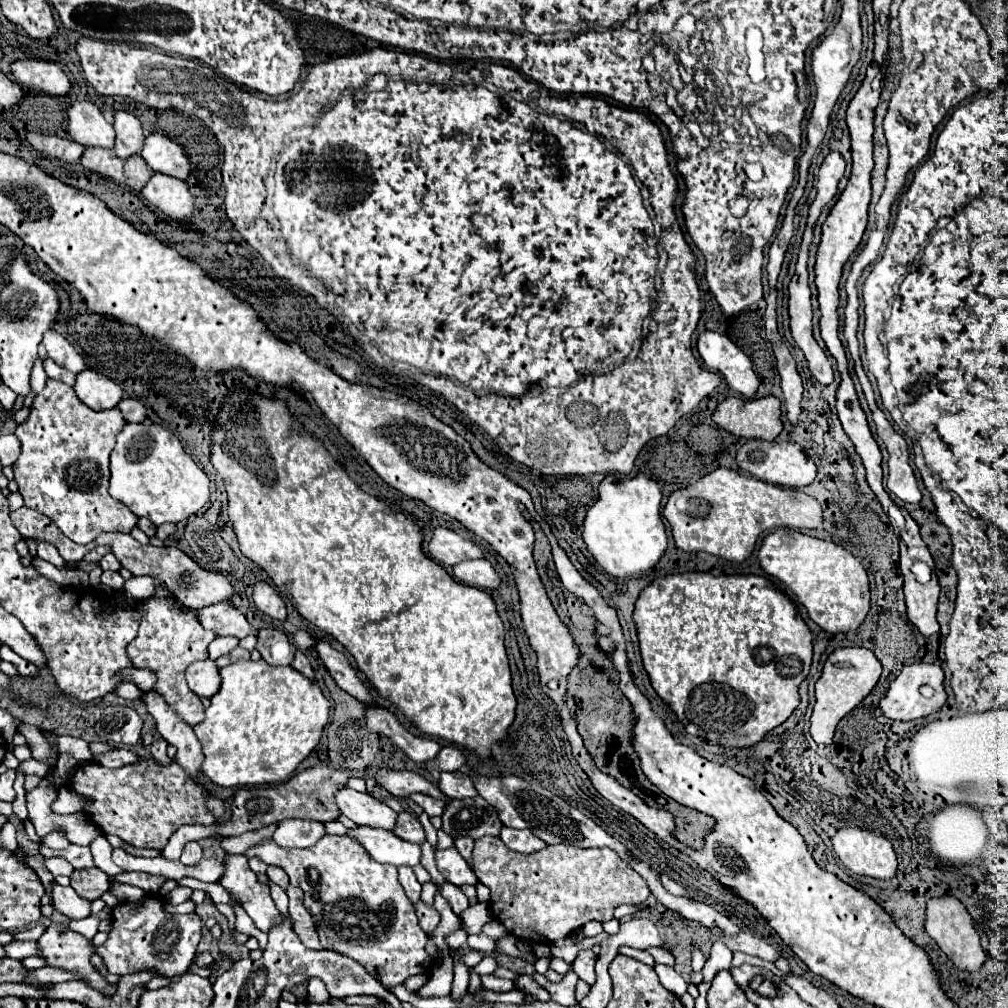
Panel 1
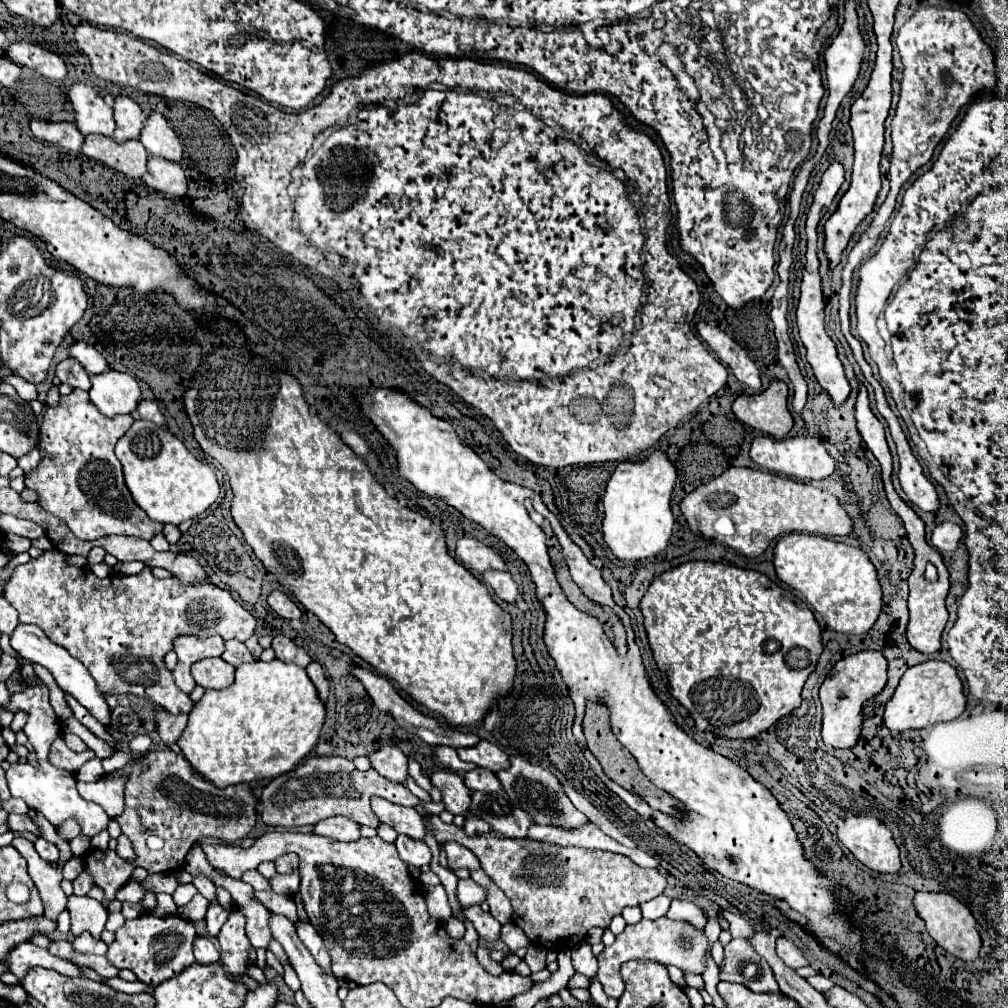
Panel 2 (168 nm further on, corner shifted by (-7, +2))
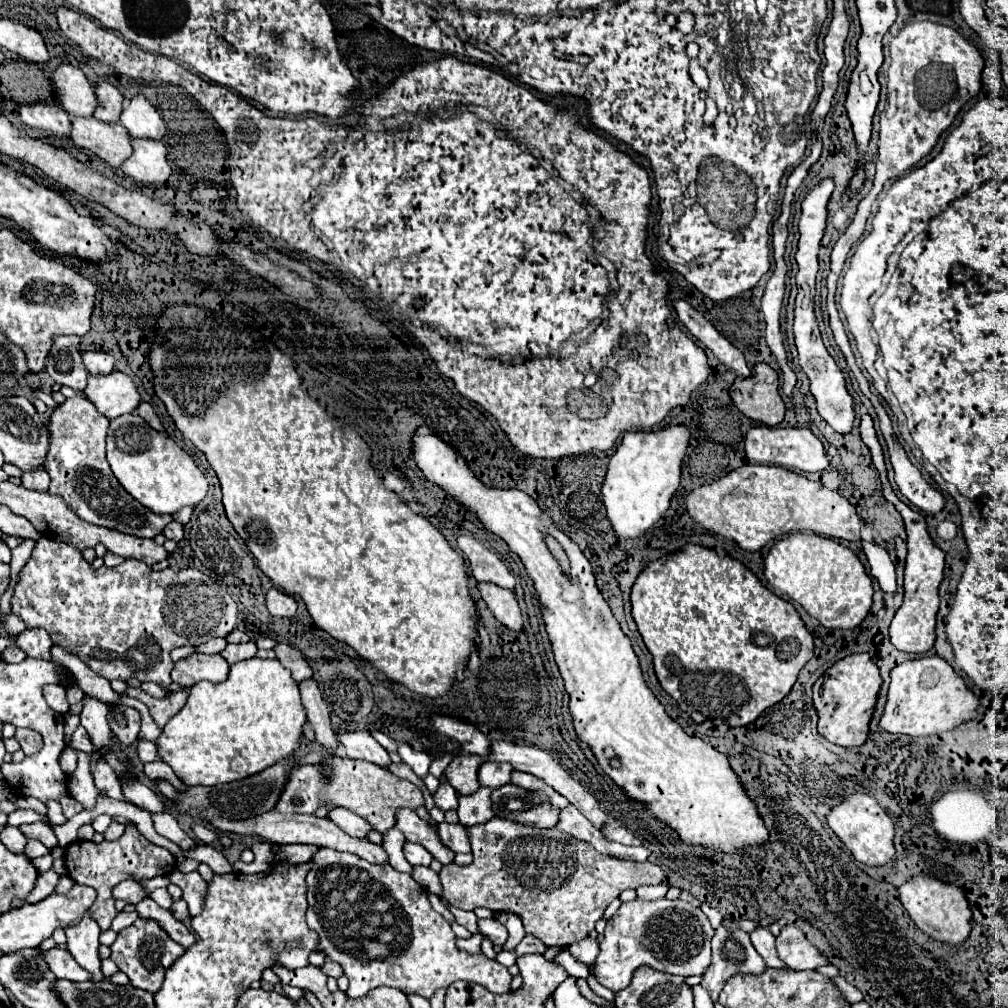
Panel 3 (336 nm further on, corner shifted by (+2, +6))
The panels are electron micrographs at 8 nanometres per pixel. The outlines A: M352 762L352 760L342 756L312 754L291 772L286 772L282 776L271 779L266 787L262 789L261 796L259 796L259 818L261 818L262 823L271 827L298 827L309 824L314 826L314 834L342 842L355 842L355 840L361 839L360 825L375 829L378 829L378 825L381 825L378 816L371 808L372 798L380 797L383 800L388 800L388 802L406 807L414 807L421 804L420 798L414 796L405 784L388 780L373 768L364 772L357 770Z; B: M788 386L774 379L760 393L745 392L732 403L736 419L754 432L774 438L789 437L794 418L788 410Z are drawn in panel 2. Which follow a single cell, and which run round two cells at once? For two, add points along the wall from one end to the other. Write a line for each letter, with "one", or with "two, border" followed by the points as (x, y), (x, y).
A: two, border (361, 824), (346, 815), (337, 814), (319, 819), (313, 825)
B: one

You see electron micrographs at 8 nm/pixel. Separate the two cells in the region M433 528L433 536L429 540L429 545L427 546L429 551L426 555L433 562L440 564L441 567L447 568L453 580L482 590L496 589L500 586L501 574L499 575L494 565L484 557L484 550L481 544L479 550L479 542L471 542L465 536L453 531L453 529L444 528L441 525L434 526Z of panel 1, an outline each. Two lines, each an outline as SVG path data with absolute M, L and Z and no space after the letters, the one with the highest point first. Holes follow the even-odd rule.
M441 525L433 528L426 555L441 567L449 569L461 561L484 557L481 544L479 550L479 542L471 542L453 529Z
M486 557L461 561L448 570L453 580L461 584L482 590L496 589L500 586L501 574L498 574Z

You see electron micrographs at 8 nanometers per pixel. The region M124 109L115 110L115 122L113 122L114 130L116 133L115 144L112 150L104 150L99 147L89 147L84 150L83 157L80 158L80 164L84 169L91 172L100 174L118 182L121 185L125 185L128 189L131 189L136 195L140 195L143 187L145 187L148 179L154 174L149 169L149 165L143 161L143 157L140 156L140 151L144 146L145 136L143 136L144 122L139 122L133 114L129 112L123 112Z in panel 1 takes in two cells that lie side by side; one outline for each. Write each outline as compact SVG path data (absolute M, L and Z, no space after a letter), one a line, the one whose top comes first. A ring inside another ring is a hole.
M124 109L115 110L115 122L112 126L114 126L116 138L112 152L118 158L129 159L131 155L140 155L146 137L143 136L144 122L139 122L133 114L123 111Z
M99 147L84 150L80 164L84 169L125 185L136 195L140 195L146 182L154 174L149 165L143 161L143 157L138 154L131 155L129 159L121 159L112 150Z

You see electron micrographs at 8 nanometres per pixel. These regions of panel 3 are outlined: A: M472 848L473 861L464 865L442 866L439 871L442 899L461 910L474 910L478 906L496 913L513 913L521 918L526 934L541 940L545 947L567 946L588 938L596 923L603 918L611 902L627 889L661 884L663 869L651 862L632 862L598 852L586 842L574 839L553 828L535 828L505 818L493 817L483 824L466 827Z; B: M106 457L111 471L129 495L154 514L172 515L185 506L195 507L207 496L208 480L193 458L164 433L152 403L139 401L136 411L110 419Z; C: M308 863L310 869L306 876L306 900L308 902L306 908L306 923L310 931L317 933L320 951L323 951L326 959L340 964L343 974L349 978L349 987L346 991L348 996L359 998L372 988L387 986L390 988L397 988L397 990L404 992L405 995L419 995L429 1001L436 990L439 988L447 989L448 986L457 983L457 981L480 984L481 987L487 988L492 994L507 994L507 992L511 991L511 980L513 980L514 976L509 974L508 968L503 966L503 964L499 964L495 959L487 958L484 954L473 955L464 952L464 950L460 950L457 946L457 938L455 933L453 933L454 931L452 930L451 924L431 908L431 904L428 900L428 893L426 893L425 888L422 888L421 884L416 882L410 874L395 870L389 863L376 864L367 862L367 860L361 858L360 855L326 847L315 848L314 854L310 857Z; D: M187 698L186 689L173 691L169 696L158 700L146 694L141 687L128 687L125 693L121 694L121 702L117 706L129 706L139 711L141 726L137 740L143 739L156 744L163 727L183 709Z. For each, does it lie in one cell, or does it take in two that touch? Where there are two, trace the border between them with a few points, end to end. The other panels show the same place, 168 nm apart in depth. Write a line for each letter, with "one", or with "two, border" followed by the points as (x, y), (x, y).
A: one
B: two, border (136, 410), (155, 429), (163, 431)
C: one
D: two, border (124, 694), (138, 699), (147, 708), (150, 717), (161, 729)

